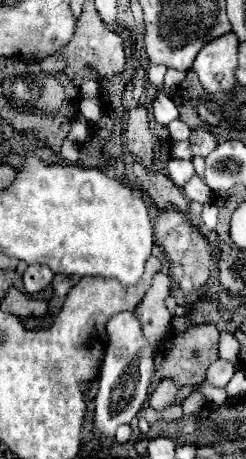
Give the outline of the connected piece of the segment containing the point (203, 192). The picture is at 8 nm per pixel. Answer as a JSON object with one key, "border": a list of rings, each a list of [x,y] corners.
{"border":[[[197,174],[194,175],[189,183],[186,183],[184,193],[190,197],[190,201],[199,202],[201,204],[206,204],[213,199],[213,192]]]}

